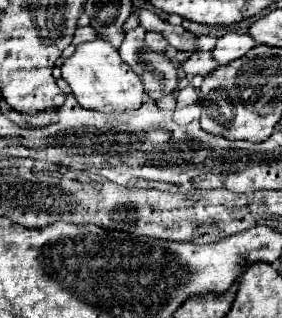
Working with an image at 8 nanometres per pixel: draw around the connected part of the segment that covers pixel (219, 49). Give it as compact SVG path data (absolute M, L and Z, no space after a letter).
M226 33L224 37L218 39L218 45L212 51L212 55L216 57L216 61L220 65L226 65L226 63L230 63L234 59L244 57L256 45L258 43L250 35L246 35L246 33Z

